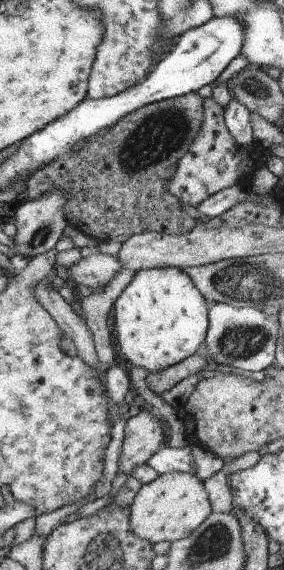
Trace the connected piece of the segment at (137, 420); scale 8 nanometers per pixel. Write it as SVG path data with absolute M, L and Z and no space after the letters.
M143 410L131 417L124 429L122 455L118 472L130 473L134 467L146 464L166 439L160 419L151 411Z

